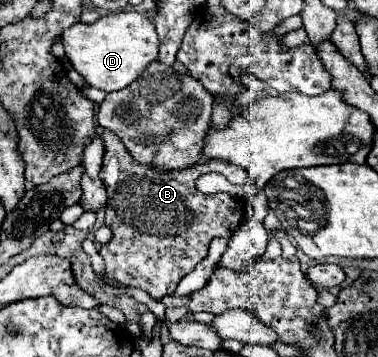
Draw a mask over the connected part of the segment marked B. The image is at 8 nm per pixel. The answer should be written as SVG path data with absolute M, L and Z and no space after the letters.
M99 127L99 135L107 149L101 167L101 181L109 197L105 225L113 231L111 241L99 249L105 261L105 277L123 287L143 289L153 299L171 295L177 283L207 257L209 243L215 237L229 239L251 217L251 209L245 209L244 202L229 193L201 193L195 187L197 177L217 171L231 183L249 183L249 175L245 169L221 161L175 171L157 171L133 161L115 133Z

